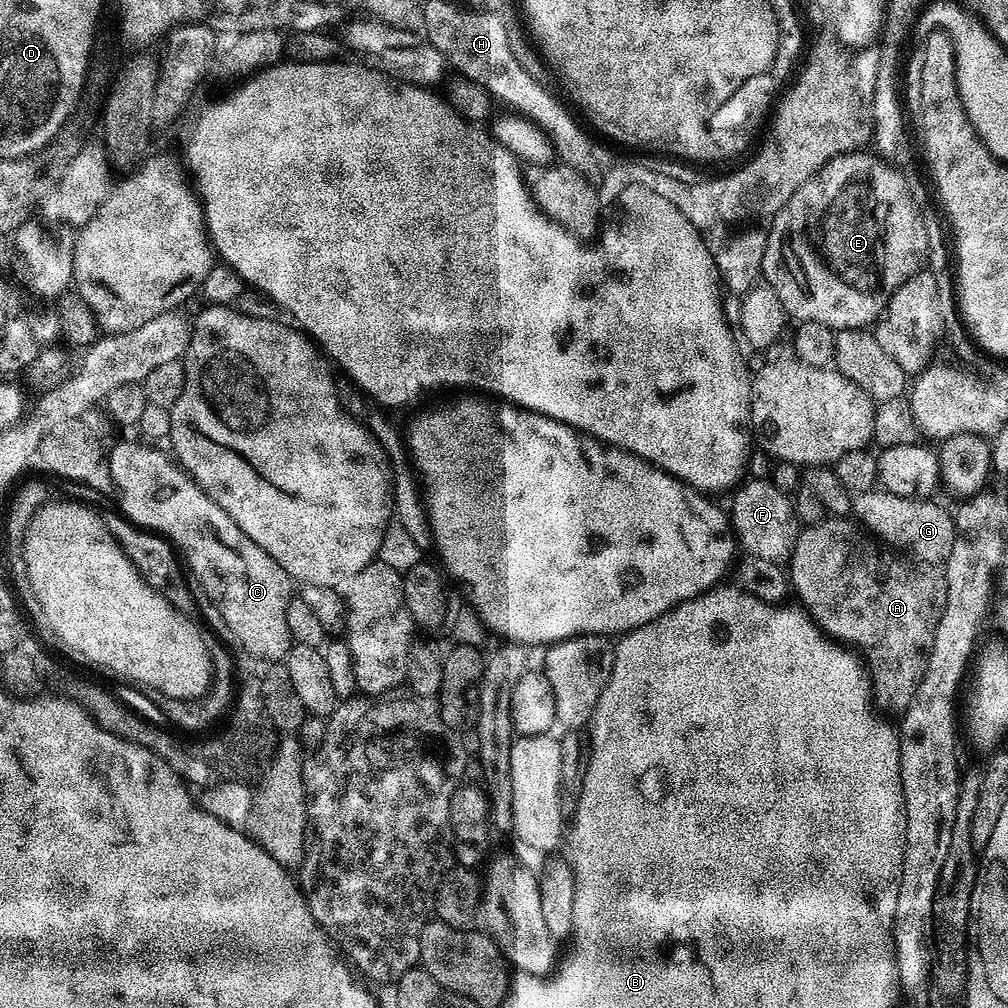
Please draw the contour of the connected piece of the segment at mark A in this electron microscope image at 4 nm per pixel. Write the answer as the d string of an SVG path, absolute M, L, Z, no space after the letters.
M826 518L821 524L805 527L797 538L790 561L790 584L794 592L800 595L799 603L825 632L837 641L855 646L862 653L875 701L888 708L903 710L914 698L918 682L922 682L932 639L942 618L944 578L937 572L937 565L905 558L881 546L871 535L861 531L851 519Z

